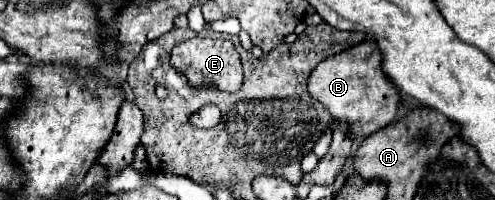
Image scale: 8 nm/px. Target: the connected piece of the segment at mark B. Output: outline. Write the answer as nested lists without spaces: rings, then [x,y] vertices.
[[[365,40],[365,42],[353,46],[353,48],[345,50],[345,52],[339,52],[339,54],[335,54],[335,56],[331,56],[331,58],[325,58],[325,60],[313,70],[313,74],[311,74],[311,78],[309,78],[309,94],[311,94],[313,98],[317,98],[317,100],[331,112],[331,116],[333,116],[335,120],[339,120],[339,122],[349,122],[351,134],[361,136],[361,138],[373,134],[375,130],[385,128],[387,124],[391,124],[391,122],[399,116],[397,104],[401,106],[401,102],[403,102],[403,98],[401,98],[399,90],[395,88],[395,84],[383,74],[383,70],[381,70],[381,60],[383,60],[383,56],[381,56],[381,50],[377,48],[377,42],[375,42],[375,40]]]

